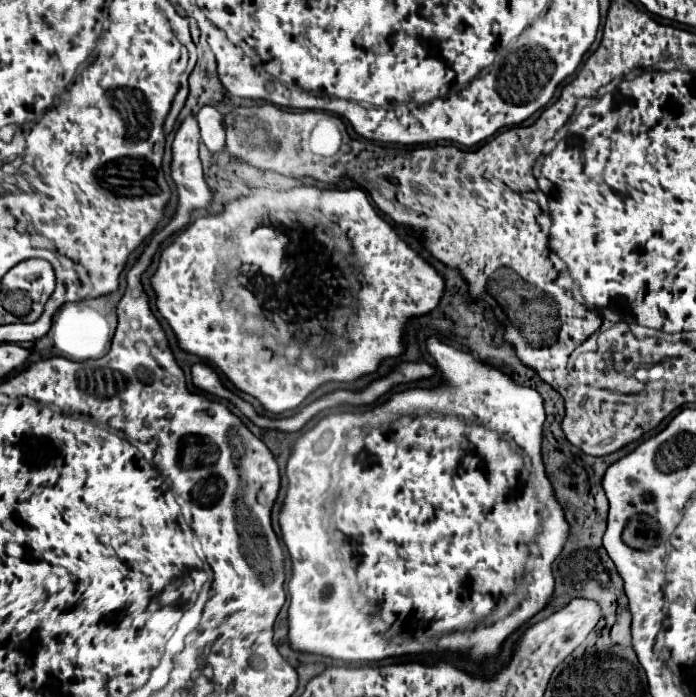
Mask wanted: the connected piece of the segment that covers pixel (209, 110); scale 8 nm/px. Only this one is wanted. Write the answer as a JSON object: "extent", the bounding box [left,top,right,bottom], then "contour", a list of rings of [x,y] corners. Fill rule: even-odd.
{"extent":[196,106,226,154],"contour":[[[204,106],[196,118],[198,118],[202,142],[206,144],[206,148],[212,154],[222,152],[226,146],[226,126],[222,122],[222,114],[214,106]]]}

